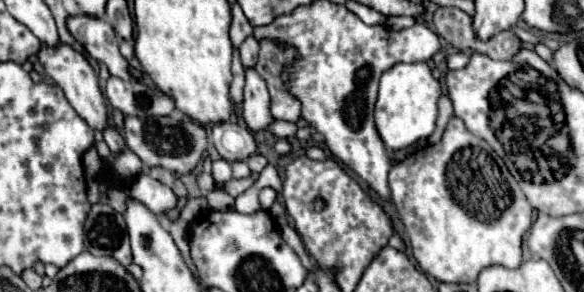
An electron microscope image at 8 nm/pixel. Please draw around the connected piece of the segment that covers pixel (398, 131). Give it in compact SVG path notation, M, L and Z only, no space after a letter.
M425 62L395 64L381 76L379 98L375 104L375 126L387 148L393 152L411 146L417 140L429 138L437 120L437 96L441 94L439 82L431 76Z

